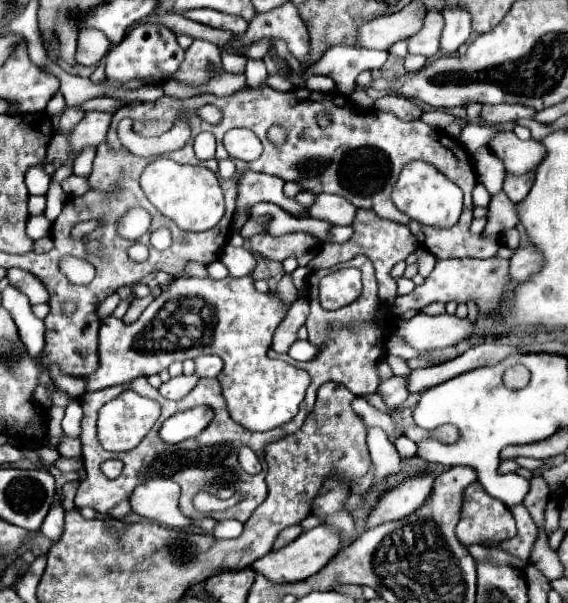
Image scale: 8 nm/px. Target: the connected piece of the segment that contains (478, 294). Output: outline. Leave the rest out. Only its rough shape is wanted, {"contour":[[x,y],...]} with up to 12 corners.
{"contour":[[442,259],[392,313],[436,301],[496,311],[506,259]]}

